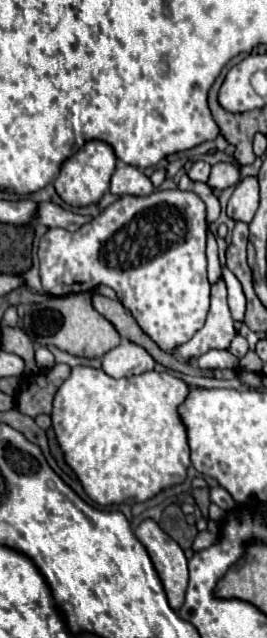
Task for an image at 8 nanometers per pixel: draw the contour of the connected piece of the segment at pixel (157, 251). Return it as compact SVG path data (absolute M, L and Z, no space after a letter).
M173 189L153 191L147 197L123 195L95 219L75 233L65 229L49 229L39 243L41 283L43 291L55 297L71 293L87 293L97 285L115 289L117 299L131 311L137 325L167 353L175 353L177 345L189 341L205 323L209 311L207 281L207 209L199 195Z

